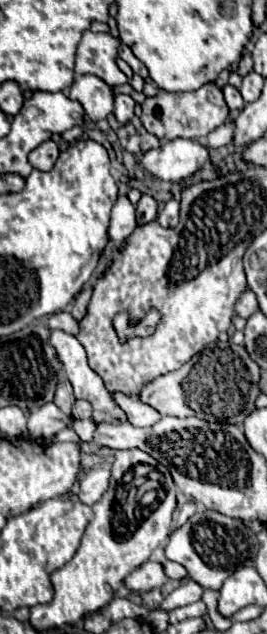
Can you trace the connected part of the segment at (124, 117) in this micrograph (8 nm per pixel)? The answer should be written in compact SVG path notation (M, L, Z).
M125 94L115 96L115 110L113 110L113 114L115 114L117 122L127 124L133 118L133 108L135 108L135 100L131 96L125 96Z

